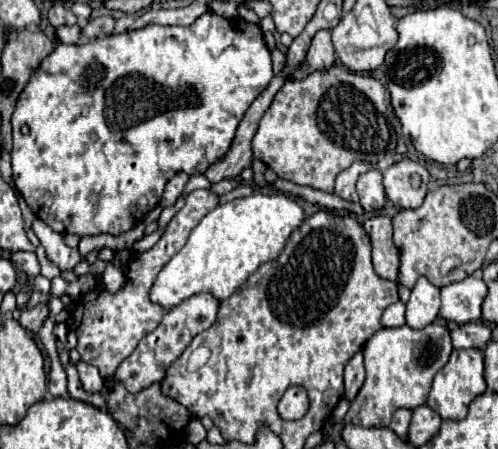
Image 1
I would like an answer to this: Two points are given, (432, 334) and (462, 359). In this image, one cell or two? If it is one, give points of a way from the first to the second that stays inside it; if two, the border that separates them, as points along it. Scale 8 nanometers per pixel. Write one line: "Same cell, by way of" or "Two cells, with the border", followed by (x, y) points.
Two cells, with the border (426, 403), (428, 392), (430, 391), (432, 382), (434, 381), (436, 374), (448, 363), (450, 354), (452, 353), (453, 349)

